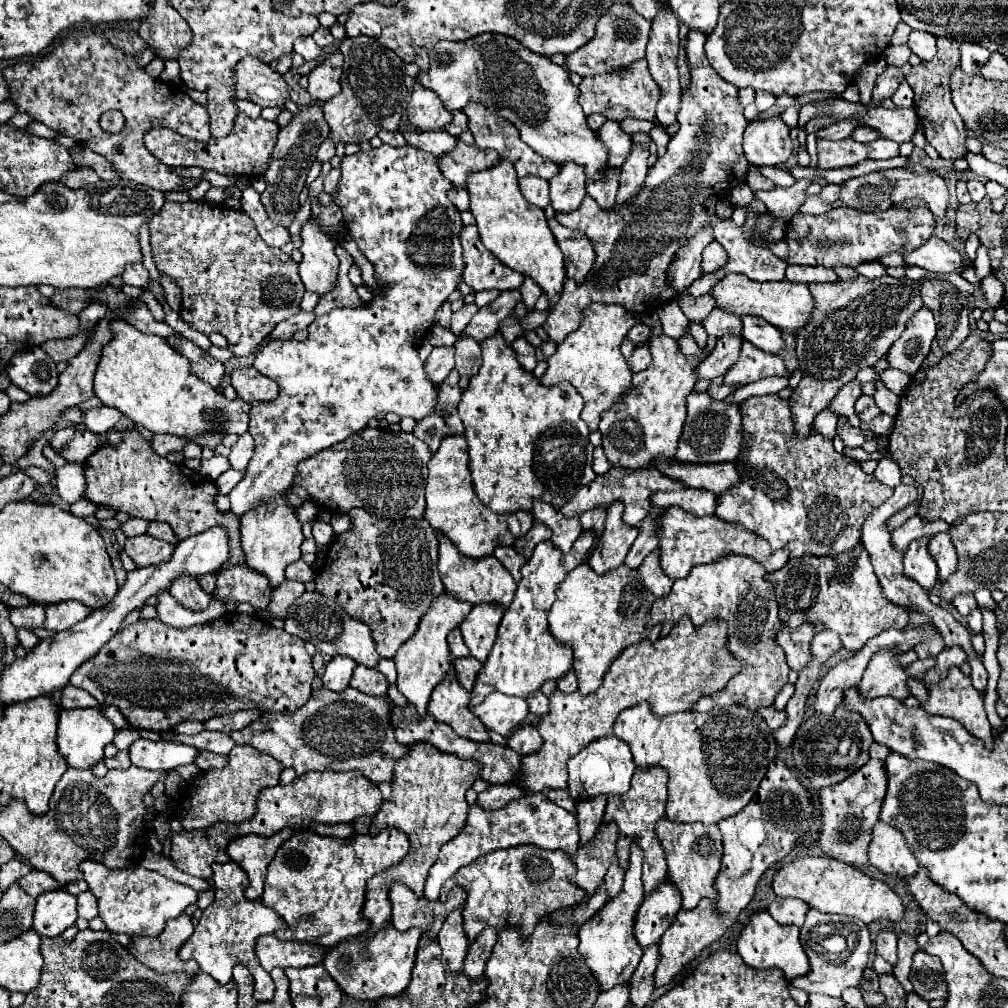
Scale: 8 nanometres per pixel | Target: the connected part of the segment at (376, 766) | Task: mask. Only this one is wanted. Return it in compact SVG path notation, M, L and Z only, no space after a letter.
M352 687L342 693L318 689L296 713L264 713L248 727L232 731L230 737L238 745L252 745L276 757L284 767L296 769L298 775L308 771L358 769L376 785L380 781L392 781L394 763L408 753L408 747L394 739L388 697L370 697Z

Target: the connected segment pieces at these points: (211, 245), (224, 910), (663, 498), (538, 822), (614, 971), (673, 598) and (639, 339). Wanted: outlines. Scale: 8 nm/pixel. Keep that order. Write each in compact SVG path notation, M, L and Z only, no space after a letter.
M166 201L150 219L150 243L156 267L170 275L182 291L182 319L204 335L220 333L228 339L228 349L236 357L248 357L262 341L268 339L276 323L296 315L304 297L304 285L298 275L298 263L280 249L268 247L254 223L242 211L228 209L226 203L208 201Z
M234 861L230 863L214 863L214 901L204 909L198 927L194 929L192 937L180 947L180 959L188 961L194 959L200 963L200 971L212 975L220 985L230 981L230 967L242 963L250 969L256 985L254 985L254 997L258 1001L270 1001L274 996L274 981L268 971L260 967L260 961L256 959L254 947L256 939L266 933L274 933L276 929L284 929L286 923L262 903L262 899L250 901L244 897L244 889L248 887L248 875L242 871L242 867Z
M686 487L682 491L652 495L652 505L654 507L680 507L694 515L714 515L716 495L706 489Z
M542 793L524 795L498 811L484 811L484 809L480 809L480 805L474 805L474 807L470 807L466 825L460 831L460 835L456 835L454 839L450 839L448 843L442 845L438 861L432 865L432 869L428 873L424 897L430 901L438 899L440 887L448 877L452 877L460 867L470 865L480 855L486 855L490 851L508 849L508 847L516 847L516 845L536 845L536 847L550 849L550 851L562 849L570 857L574 857L574 853L578 849L578 841L580 841L580 837L578 837L576 817L572 813L568 813L566 809L558 807L556 803L552 803Z
M634 841L630 847L630 865L626 869L622 891L612 901L608 901L578 931L578 937L580 937L578 951L584 955L586 965L592 969L602 991L608 991L608 989L616 987L618 983L628 983L642 957L642 947L636 943L636 937L634 937L634 915L644 901L644 889L642 889L642 879L640 879L642 857L644 857L644 853L640 851L638 843Z
M722 555L708 565L696 565L688 577L676 579L670 595L660 597L652 605L652 623L662 623L666 619L678 623L684 615L690 615L696 627L704 625L708 617L718 617L728 621L728 649L736 659L748 663L748 667L732 677L728 685L710 695L702 697L694 711L706 713L714 707L744 705L756 713L756 707L772 705L776 693L788 683L788 671L784 649L774 641L782 621L778 617L778 603L774 597L774 585L766 579L766 571L760 563L742 555Z
M638 323L632 327L632 331L628 331L628 339L632 339L636 345L640 343L646 343L652 335L652 327L646 325L646 323Z

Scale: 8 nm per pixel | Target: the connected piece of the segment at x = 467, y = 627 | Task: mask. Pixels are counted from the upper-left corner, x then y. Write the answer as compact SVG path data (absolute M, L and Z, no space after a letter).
M480 603L480 607L472 607L468 617L460 623L460 631L470 649L470 655L480 659L480 663L486 661L496 641L502 615L504 611L500 611L500 607L488 607L488 603Z

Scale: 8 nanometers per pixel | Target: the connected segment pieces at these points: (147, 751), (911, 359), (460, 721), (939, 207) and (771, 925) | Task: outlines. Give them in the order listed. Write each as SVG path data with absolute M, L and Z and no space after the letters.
M136 739L130 749L130 761L134 767L152 769L152 771L172 771L172 767L194 763L198 749L182 743L172 741L148 741L148 739Z
M922 307L912 315L912 319L906 323L904 335L888 351L886 357L890 367L914 375L920 369L926 355L930 353L934 337L936 337L934 313L928 307Z
M454 667L446 673L444 681L438 683L432 691L428 713L436 717L436 721L446 723L458 733L460 737L472 739L472 741L488 741L488 729L484 723L466 707L470 703L470 693L460 687L456 681Z
M906 169L882 171L892 183L892 203L902 205L906 199L924 199L934 217L946 213L948 189L940 175L916 175Z
M764 909L764 911L758 911L750 919L750 923L744 927L744 931L740 933L738 953L744 959L744 963L750 967L756 967L756 969L780 967L788 979L794 979L794 977L808 973L808 969L810 969L808 957L800 945L798 935L800 935L798 927L784 927L784 925L776 923L772 919L772 915L768 915L768 911Z

